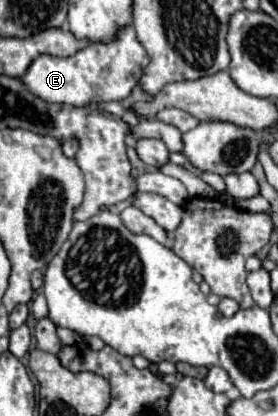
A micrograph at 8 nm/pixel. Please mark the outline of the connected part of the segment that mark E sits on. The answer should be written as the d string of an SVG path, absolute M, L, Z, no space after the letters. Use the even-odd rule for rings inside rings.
M128 25L118 31L116 41L112 43L92 43L72 57L50 57L42 55L32 61L30 69L22 77L28 89L50 103L66 103L66 105L90 105L100 101L122 101L126 99L134 87L138 87L144 69L150 65L150 57L136 39L134 27Z

